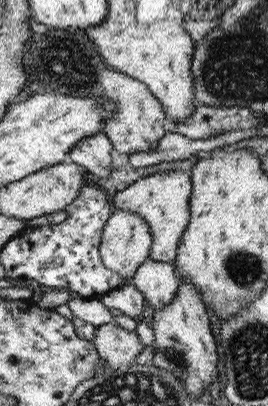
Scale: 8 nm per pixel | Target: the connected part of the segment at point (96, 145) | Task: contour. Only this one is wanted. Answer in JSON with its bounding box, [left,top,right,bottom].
[68,131,112,180]

